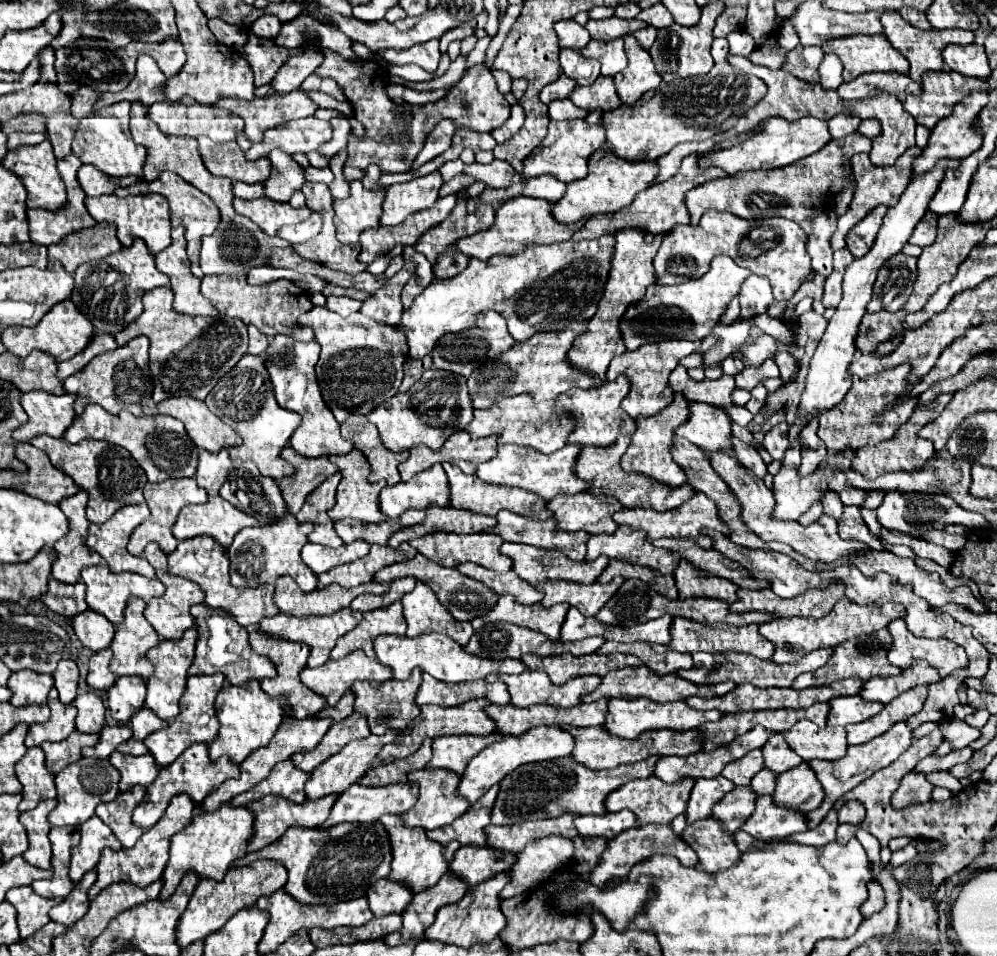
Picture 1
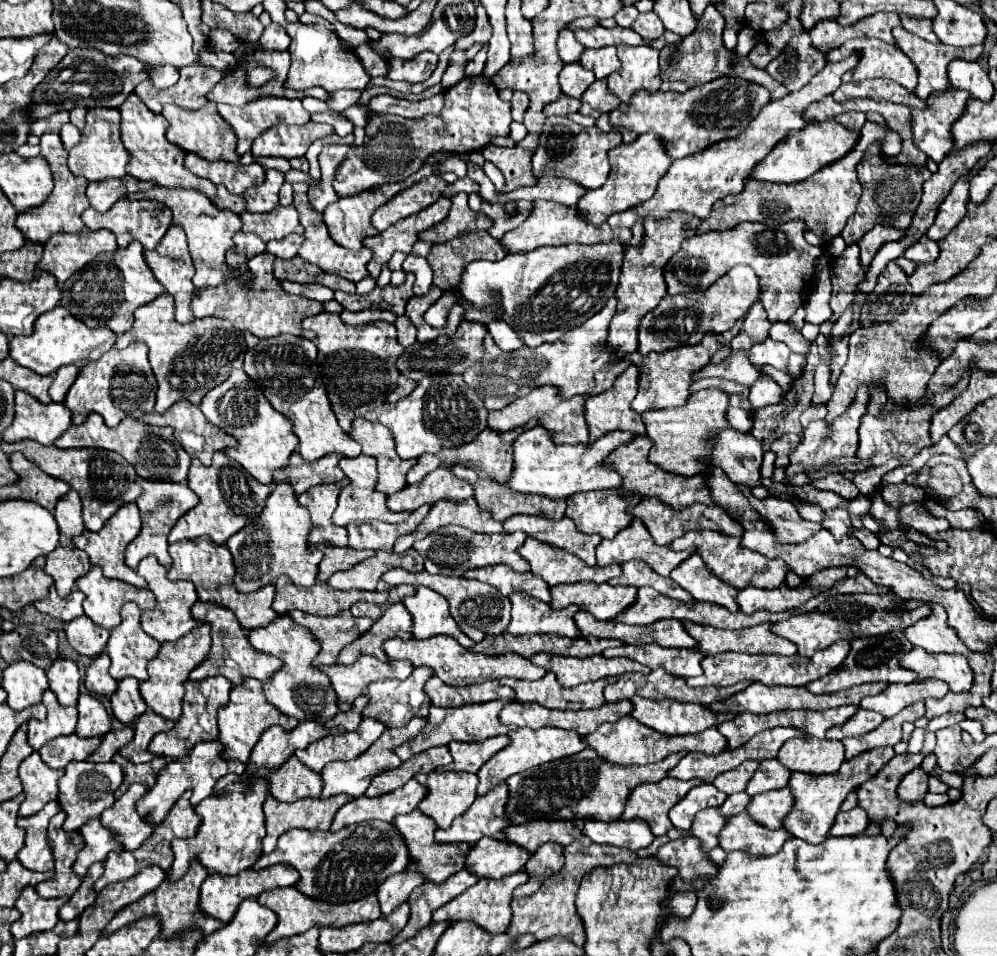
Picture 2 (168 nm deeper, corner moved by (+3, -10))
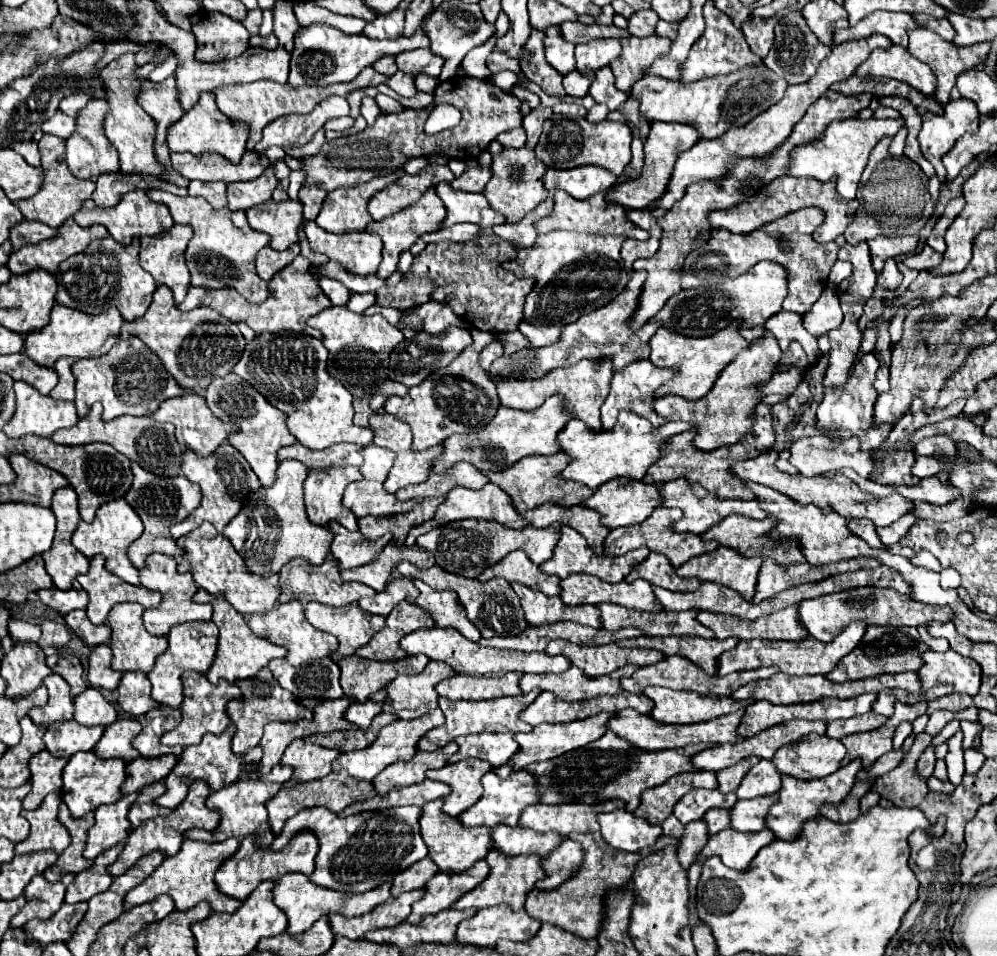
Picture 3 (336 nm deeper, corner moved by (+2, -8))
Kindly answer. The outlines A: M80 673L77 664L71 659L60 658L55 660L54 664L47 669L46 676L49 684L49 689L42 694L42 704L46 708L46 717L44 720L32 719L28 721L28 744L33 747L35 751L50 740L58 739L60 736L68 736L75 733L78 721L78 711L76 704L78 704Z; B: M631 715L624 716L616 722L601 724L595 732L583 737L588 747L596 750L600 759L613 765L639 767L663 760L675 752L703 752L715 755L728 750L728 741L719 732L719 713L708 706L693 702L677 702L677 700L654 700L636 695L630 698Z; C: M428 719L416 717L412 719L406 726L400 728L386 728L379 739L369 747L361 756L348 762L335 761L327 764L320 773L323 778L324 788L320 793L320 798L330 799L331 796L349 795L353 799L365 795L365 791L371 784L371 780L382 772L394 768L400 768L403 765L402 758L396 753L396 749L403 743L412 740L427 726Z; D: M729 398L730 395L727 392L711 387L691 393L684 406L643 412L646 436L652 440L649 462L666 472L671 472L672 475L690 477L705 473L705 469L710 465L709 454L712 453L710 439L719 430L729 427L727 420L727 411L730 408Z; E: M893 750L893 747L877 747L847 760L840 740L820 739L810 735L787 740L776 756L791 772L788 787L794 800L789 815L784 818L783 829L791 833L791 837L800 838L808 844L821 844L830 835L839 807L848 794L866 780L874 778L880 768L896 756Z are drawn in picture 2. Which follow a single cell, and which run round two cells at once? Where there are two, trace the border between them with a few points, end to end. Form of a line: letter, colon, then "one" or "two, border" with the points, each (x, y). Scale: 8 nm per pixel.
A: two, border (49, 689), (64, 706), (75, 707)
B: two, border (629, 715), (662, 734), (693, 734), (705, 730), (711, 725), (716, 726)
C: one
D: one
E: two, border (846, 759), (833, 773), (811, 774), (802, 771), (791, 772)

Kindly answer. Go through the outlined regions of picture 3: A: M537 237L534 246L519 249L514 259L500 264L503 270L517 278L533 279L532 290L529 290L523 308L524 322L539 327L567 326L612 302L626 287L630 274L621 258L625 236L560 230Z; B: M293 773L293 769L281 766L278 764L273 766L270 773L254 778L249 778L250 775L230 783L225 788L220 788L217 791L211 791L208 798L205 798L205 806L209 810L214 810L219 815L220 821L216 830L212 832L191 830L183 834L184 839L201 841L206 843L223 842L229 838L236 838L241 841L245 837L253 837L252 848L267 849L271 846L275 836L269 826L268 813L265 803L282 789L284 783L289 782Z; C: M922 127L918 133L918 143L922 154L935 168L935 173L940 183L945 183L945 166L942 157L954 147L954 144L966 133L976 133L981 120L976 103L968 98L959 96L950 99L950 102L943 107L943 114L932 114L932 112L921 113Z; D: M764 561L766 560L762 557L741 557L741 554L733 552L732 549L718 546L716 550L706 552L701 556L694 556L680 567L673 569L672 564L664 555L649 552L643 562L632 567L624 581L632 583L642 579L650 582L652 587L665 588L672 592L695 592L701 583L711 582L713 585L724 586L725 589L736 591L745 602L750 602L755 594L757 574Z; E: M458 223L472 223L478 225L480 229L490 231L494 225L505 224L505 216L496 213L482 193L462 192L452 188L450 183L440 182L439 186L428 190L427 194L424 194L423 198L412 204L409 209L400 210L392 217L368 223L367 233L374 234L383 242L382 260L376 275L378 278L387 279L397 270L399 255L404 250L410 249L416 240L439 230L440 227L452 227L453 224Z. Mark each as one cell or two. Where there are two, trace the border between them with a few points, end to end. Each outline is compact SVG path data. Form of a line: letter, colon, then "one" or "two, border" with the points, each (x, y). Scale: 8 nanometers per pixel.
A: one
B: one
C: one
D: two, border (674, 569), (680, 577), (689, 578), (692, 576), (700, 583)
E: two, border (435, 189), (435, 193), (446, 210), (445, 217), (440, 224), (441, 226)

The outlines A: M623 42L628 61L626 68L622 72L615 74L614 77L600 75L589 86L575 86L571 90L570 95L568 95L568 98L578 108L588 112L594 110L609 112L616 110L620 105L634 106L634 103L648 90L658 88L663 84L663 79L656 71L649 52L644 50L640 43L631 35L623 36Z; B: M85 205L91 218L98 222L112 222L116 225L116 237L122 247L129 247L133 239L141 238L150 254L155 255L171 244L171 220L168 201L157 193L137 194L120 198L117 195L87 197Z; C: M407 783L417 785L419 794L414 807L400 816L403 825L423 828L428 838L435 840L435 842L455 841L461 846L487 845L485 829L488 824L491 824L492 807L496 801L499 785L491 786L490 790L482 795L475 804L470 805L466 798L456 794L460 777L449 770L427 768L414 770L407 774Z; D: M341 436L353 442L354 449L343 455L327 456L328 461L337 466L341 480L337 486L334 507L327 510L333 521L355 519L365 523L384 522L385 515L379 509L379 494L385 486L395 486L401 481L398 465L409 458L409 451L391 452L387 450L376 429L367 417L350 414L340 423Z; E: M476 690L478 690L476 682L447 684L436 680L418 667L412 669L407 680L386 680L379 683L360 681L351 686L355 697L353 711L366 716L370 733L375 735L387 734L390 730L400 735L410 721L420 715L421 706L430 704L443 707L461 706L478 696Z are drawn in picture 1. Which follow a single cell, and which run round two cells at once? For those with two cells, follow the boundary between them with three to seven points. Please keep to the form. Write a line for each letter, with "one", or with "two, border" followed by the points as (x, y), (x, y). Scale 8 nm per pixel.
A: two, border (613, 77), (612, 81), (622, 104)
B: one
C: two, border (470, 805), (449, 824), (426, 831)
D: two, border (354, 449), (357, 449), (369, 464), (368, 480), (370, 482), (384, 481), (387, 484)
E: two, border (423, 672), (414, 697), (414, 701), (419, 707)

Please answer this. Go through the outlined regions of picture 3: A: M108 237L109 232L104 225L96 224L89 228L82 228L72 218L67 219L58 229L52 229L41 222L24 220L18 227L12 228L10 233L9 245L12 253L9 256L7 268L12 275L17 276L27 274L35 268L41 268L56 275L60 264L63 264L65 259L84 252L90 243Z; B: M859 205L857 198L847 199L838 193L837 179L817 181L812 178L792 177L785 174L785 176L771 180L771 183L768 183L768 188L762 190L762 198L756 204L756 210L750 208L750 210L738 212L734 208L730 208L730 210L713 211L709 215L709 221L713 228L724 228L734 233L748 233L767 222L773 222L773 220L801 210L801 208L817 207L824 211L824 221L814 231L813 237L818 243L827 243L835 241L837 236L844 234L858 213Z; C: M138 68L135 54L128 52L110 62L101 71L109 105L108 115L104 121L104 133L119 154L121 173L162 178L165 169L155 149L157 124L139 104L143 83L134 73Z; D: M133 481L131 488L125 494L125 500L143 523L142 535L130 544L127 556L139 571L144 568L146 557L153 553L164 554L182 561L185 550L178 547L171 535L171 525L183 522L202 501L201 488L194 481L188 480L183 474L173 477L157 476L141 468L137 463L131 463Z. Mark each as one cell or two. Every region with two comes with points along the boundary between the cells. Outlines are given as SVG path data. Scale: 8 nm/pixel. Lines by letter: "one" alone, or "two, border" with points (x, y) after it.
A: two, border (57, 229), (52, 237), (24, 245), (12, 253)
B: one
C: one
D: one

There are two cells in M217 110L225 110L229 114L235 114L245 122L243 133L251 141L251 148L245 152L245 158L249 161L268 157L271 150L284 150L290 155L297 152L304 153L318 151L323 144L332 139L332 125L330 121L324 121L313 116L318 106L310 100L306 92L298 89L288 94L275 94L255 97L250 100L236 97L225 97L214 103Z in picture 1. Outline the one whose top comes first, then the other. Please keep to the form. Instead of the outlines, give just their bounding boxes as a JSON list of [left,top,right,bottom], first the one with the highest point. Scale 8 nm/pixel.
[[213,89,318,143],[245,116,332,161]]

